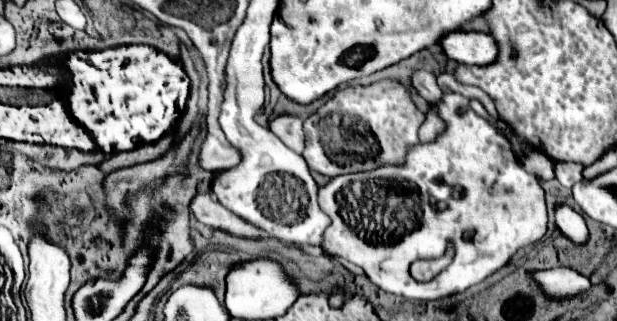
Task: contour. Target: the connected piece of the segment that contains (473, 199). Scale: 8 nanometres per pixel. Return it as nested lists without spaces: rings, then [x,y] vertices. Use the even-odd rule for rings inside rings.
[[[444,94],[436,104],[434,104],[438,116],[444,120],[444,130],[438,134],[438,138],[434,142],[420,142],[416,146],[408,146],[406,150],[406,158],[402,164],[382,164],[378,166],[376,170],[370,170],[370,172],[354,172],[354,174],[342,174],[342,176],[334,176],[326,186],[320,186],[318,188],[318,204],[322,208],[322,212],[326,212],[330,216],[330,226],[324,230],[324,242],[322,242],[322,250],[328,254],[328,256],[338,256],[338,258],[344,258],[356,266],[360,266],[364,270],[364,274],[378,286],[382,288],[384,292],[390,292],[390,294],[396,294],[396,296],[402,296],[402,298],[408,298],[408,300],[440,300],[440,298],[446,298],[446,296],[452,296],[456,292],[464,292],[466,288],[470,286],[476,286],[480,284],[486,276],[494,274],[496,270],[500,270],[504,264],[508,264],[508,260],[518,252],[518,248],[522,246],[528,246],[536,240],[540,240],[544,234],[546,234],[546,222],[548,222],[548,214],[545,202],[545,192],[541,187],[539,181],[529,174],[524,172],[524,168],[520,166],[518,158],[512,154],[512,148],[510,148],[510,142],[494,128],[490,126],[484,118],[480,118],[478,114],[474,114],[472,110],[466,110],[466,114],[460,114],[458,108],[468,108],[468,98],[460,96],[460,94]],[[464,230],[474,230],[474,240],[472,242],[464,242],[462,240],[462,232]],[[452,242],[454,244],[454,258],[452,262],[430,282],[416,282],[412,276],[410,276],[410,264],[414,260],[420,260],[420,258],[442,258],[446,254],[446,244]]]

